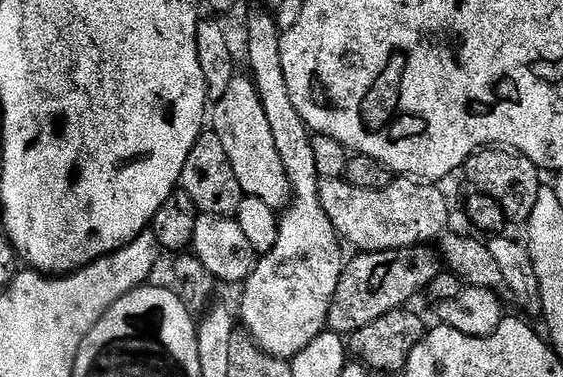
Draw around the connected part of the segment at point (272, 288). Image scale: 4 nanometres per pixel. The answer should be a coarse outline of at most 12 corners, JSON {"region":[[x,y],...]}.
{"region":[[246,27],[248,71],[292,198],[244,284],[242,319],[290,361],[320,332],[344,258],[280,27]]}

